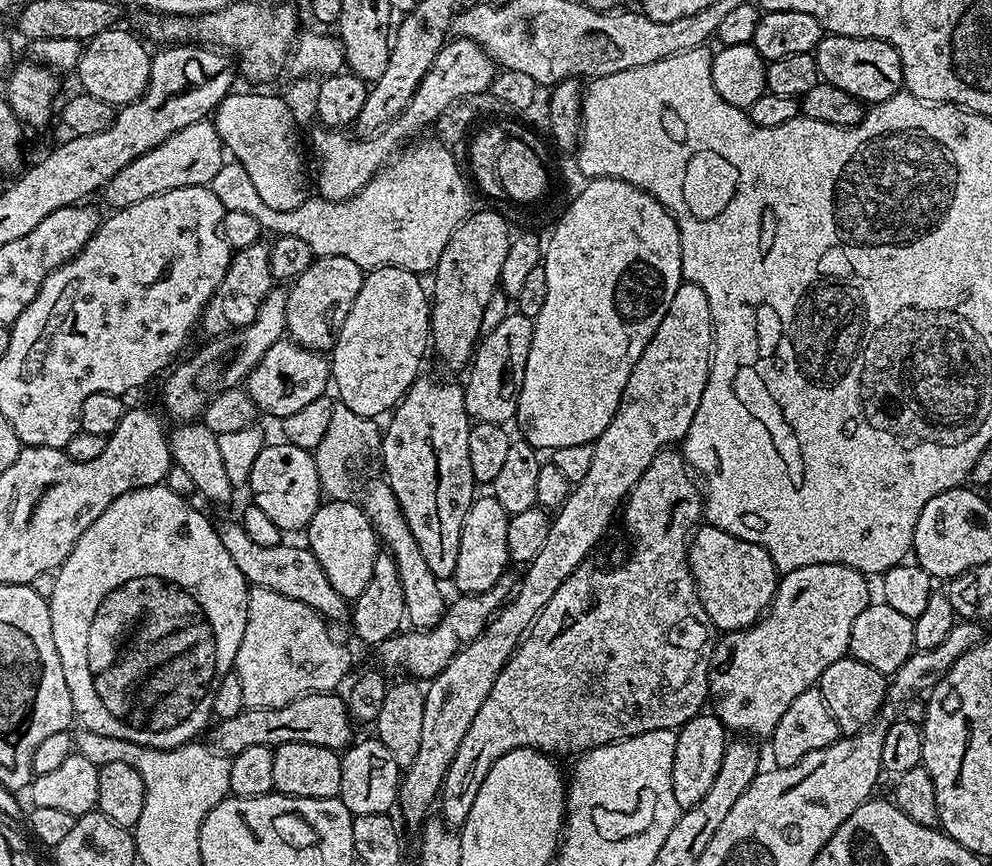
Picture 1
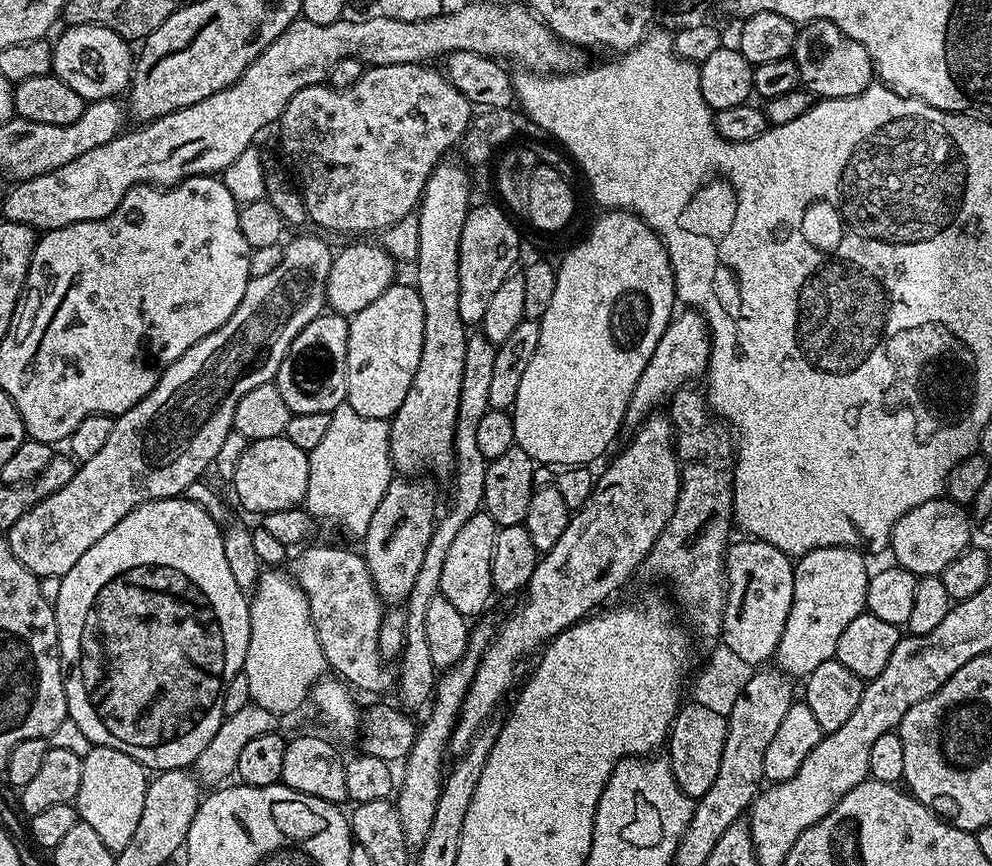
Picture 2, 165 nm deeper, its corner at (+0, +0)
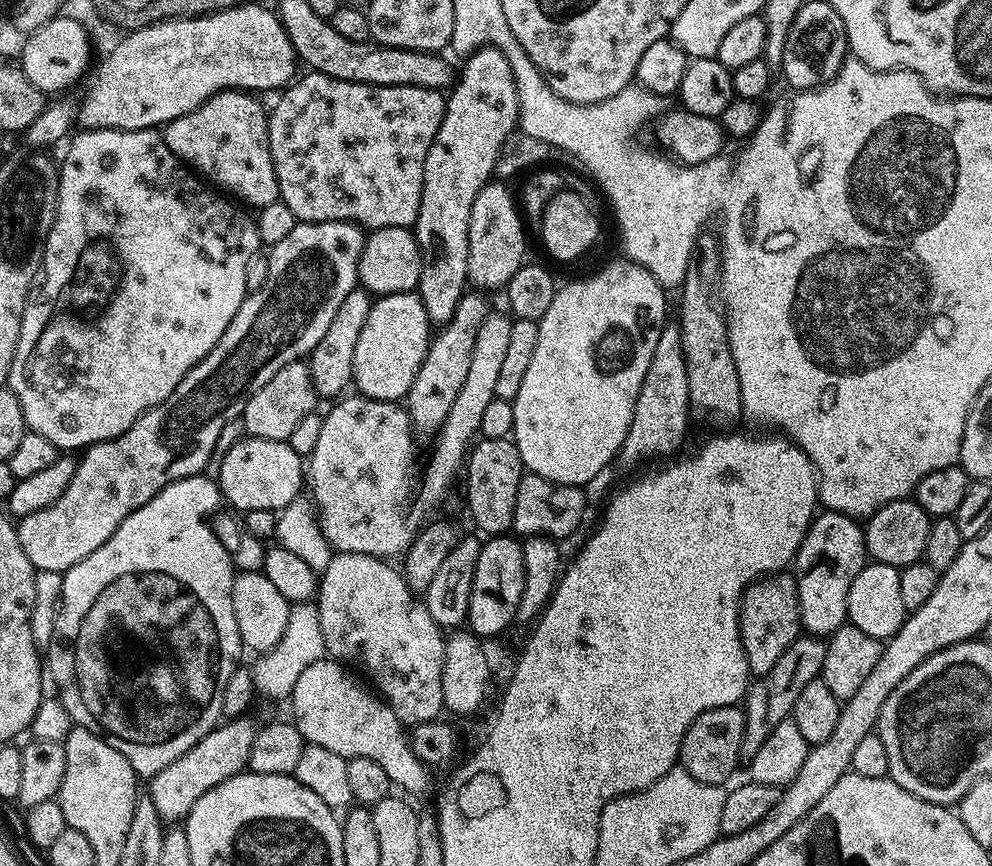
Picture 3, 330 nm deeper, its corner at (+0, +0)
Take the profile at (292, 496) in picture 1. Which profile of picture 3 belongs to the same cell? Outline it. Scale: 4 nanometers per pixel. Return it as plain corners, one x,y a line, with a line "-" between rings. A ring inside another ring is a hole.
248,436
225,451
222,457
224,457
224,461
220,464
218,487
223,499
227,503
229,500
233,504
231,507
237,513
245,514
254,510
266,510
275,513
277,510
283,510
288,504
297,500
305,487
306,468
302,463
302,457
294,454
291,446
283,440
267,440
266,438

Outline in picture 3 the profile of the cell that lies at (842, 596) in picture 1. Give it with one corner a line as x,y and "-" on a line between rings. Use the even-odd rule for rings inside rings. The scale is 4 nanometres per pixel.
825,511
809,524
796,552
794,575
800,595
800,622
805,633
824,638
845,623
848,595
856,575
866,563
864,528
853,517

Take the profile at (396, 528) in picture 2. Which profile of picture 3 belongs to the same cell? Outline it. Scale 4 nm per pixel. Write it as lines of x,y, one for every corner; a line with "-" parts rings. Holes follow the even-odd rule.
465,294
461,297
452,321
443,327
441,331
443,333
437,340
435,337
429,343
422,366
408,391
406,397
408,419
419,434
434,434
443,429
454,406
454,398
458,398
458,390
462,390
466,382
466,373
470,370
478,330
490,311
490,305
480,297
483,295
472,295
476,296

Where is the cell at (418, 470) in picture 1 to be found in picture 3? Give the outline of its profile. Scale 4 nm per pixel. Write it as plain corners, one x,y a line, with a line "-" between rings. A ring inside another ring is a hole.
477,49
467,57
464,73
459,73
456,87
451,89
446,100
444,121
426,154
424,181
420,205
414,225
414,235
420,247
420,282
418,295
426,306
426,314
433,325
448,325
456,313
461,297
466,294
468,284
468,231
470,210
474,210
474,198
478,190
493,179
496,159
504,139
517,127
520,107
516,101
516,87
509,63
495,49

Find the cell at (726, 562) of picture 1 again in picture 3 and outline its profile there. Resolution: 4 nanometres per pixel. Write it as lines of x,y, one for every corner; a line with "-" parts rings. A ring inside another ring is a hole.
773,571
770,578
756,578
744,589
740,601
740,641
748,659
748,671
757,677
765,676
782,658
784,651
802,632
800,622
800,595
796,578
791,571

